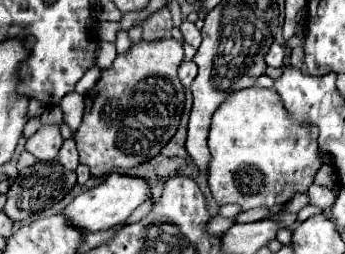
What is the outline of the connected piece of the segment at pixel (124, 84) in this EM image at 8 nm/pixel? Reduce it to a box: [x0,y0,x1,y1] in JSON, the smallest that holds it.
[74,39,184,177]

